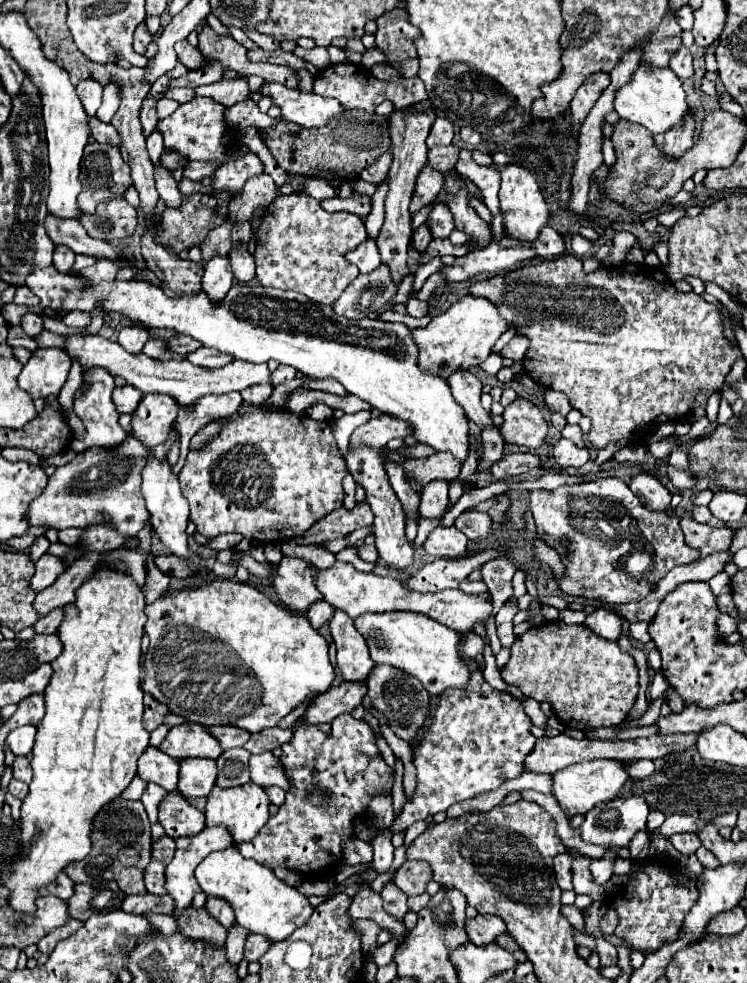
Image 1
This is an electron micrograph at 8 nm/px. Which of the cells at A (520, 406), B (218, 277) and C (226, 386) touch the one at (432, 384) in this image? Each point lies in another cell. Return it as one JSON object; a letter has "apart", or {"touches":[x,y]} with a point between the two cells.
{"A":"apart","B":{"touches":[220,301]},"C":{"touches":[250,361]}}

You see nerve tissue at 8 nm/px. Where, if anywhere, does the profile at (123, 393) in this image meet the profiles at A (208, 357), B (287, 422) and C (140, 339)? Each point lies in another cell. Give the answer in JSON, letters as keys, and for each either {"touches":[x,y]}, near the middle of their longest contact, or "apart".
{"A":"apart","B":"apart","C":"apart"}

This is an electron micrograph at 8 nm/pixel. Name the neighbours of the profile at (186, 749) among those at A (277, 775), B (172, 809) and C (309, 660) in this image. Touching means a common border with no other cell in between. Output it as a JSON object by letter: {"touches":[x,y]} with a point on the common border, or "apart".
{"A":"apart","B":"apart","C":{"touches":[198,723]}}

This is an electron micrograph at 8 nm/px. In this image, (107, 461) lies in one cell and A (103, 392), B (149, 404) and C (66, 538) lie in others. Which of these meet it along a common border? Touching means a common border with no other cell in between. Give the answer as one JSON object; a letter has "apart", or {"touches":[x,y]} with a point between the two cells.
{"A":{"touches":[104,449]},"B":{"touches":[139,441]},"C":{"touches":[71,527]}}

